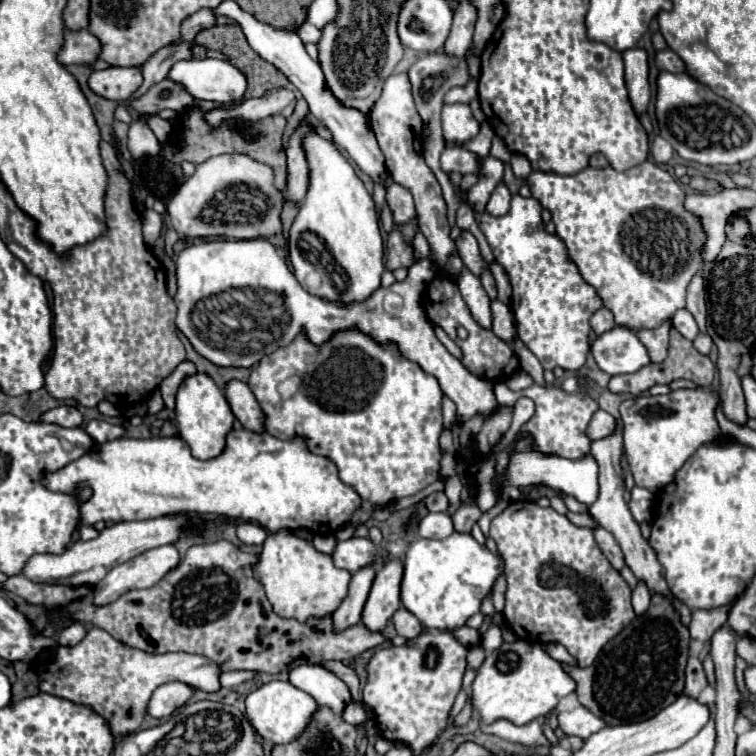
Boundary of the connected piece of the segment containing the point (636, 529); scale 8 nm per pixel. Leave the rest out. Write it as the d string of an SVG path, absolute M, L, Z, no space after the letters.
M618 428L618 434L614 434L614 438L602 438L592 442L590 452L594 454L594 458L598 458L598 466L600 466L600 496L598 502L594 502L594 506L588 508L588 512L592 514L592 518L604 526L608 532L614 534L616 542L620 544L626 564L630 566L630 570L636 574L638 580L644 580L650 588L650 592L660 592L660 594L668 594L668 584L662 576L662 566L656 558L656 550L650 546L650 542L646 538L642 538L640 534L640 526L638 522L634 522L626 500L624 500L624 482L620 478L620 454L622 454L622 430Z

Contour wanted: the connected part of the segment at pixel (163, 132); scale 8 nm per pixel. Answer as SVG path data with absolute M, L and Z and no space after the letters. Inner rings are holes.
M150 116L146 120L146 124L150 126L150 130L156 134L156 138L160 142L166 142L166 138L170 138L170 134L172 134L172 124L168 120L162 120L160 116Z

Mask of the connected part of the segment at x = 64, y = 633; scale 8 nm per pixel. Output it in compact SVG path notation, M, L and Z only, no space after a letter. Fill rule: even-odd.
M76 622L74 626L70 626L66 630L60 630L56 638L58 638L60 646L76 646L84 636L86 636L86 628L80 622Z

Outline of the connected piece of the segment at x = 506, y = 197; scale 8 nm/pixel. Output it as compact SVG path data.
M498 184L496 190L492 192L488 204L486 204L486 212L494 214L494 216L502 216L506 214L506 210L510 208L510 190L506 188L506 184Z

